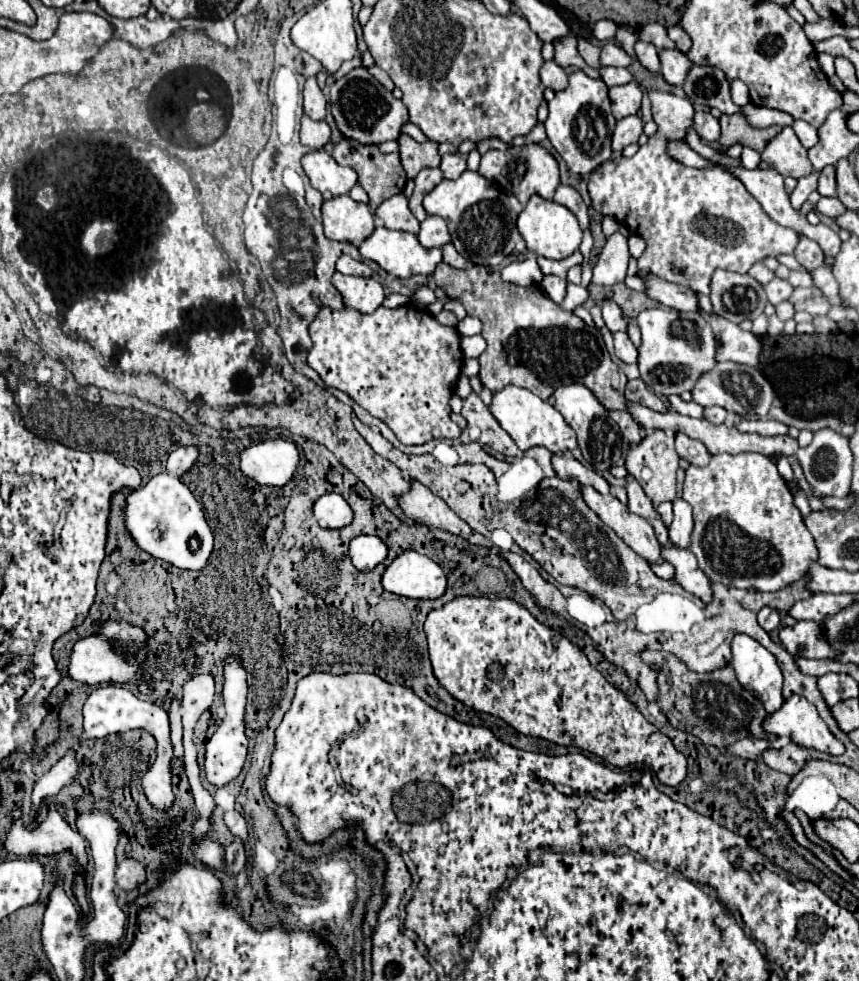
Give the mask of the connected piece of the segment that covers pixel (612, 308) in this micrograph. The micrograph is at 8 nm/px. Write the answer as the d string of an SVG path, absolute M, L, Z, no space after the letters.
M604 299L602 301L602 317L604 317L604 323L606 323L606 327L614 333L614 331L620 331L620 329L624 329L626 331L626 327L628 327L628 317L624 317L622 315L622 309L612 301L612 299Z

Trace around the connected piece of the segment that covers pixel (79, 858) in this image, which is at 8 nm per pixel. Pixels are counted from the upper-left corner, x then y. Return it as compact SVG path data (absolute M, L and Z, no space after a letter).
M48 803L48 815L46 819L42 819L38 825L34 827L26 827L24 821L22 821L22 809L20 807L14 807L12 813L10 813L10 827L6 829L6 835L4 835L4 849L12 855L32 855L32 857L52 857L52 855L58 855L62 851L70 851L74 855L74 863L84 867L86 865L86 847L84 847L84 837L74 831L66 819L62 817L62 813L58 811L58 805L56 803Z

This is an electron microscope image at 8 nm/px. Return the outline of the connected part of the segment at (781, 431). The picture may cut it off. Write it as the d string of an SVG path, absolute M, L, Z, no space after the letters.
M742 419L736 425L738 431L748 431L748 433L758 433L758 435L766 435L766 437L776 437L776 435L786 435L788 427L780 421L772 421L772 419Z

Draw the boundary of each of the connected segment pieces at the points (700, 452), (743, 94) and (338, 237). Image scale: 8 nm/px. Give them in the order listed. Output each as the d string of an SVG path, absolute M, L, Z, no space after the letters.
M676 433L676 451L682 459L686 459L690 465L706 465L708 461L708 453L706 453L706 447L696 441L696 439L690 439L688 435L684 433Z
M732 81L730 83L730 95L732 95L732 101L736 105L746 105L748 103L748 87L742 81Z
M348 195L332 197L322 203L324 233L334 241L348 241L360 245L374 229L374 215L368 205L356 203Z

